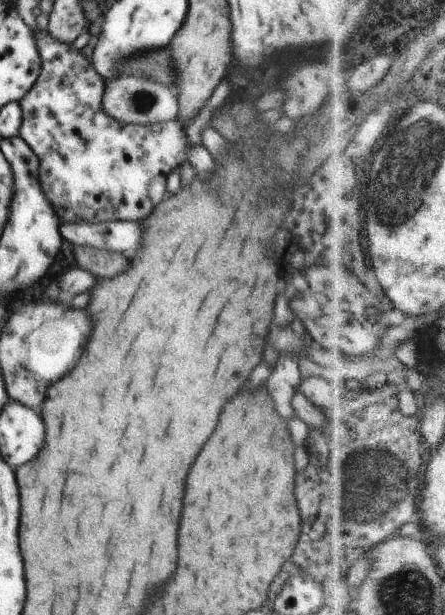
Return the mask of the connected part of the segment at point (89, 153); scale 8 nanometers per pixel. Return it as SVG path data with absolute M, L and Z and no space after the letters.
M34 31L37 48L41 57L41 72L30 91L18 101L23 111L23 120L19 129L19 136L32 148L32 151L39 159L38 181L43 189L45 196L53 205L55 213L59 219L67 222L90 222L93 224L101 224L104 222L129 221L140 222L146 215L152 213L152 209L164 199L164 191L166 191L166 183L168 174L184 159L184 163L190 163L192 169L196 171L196 175L200 175L200 179L206 179L206 175L214 169L214 161L210 157L210 153L202 147L202 145L192 145L188 141L186 135L186 126L178 119L174 118L169 122L158 122L155 124L123 124L118 120L110 117L104 110L101 109L101 101L105 90L106 81L103 83L103 77L94 69L92 63L88 62L79 51L72 49L72 44L63 44L57 42L47 31L38 33Z

